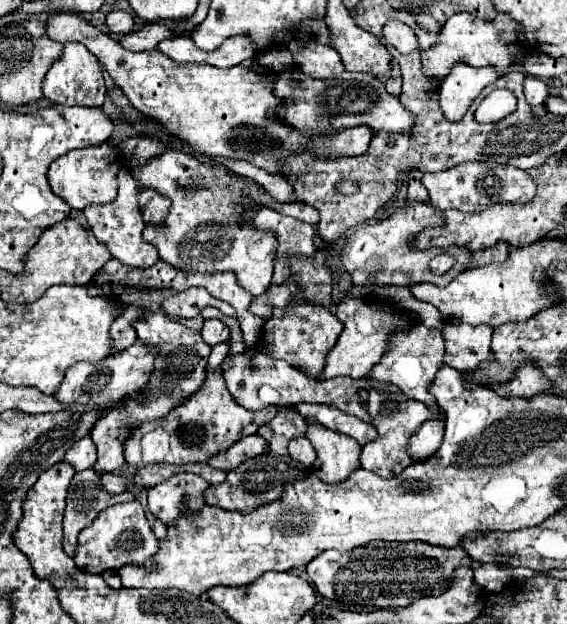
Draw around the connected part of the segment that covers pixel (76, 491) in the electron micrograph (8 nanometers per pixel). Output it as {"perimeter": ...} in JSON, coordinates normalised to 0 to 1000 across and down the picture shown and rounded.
{"perimeter":[[[168,753],[136,756],[125,769],[118,792],[118,814],[111,830],[111,881],[129,894],[136,881],[136,856],[150,843],[157,843],[171,824],[199,808],[231,804],[238,795],[224,785],[213,792],[185,792],[178,779],[178,763]]]}

